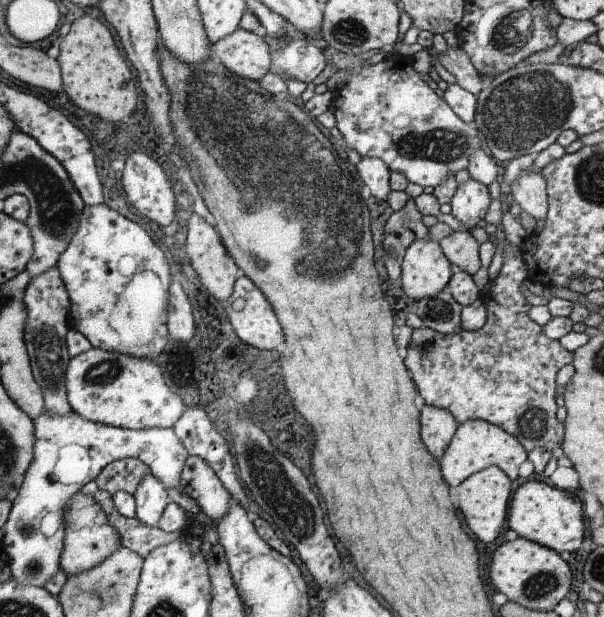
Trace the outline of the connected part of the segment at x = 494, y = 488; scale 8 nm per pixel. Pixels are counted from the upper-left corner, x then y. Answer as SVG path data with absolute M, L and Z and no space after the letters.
M498 466L484 468L458 486L458 508L468 521L474 536L478 536L478 540L488 544L502 534L506 514L509 514L512 502L510 496L512 496L510 478Z

